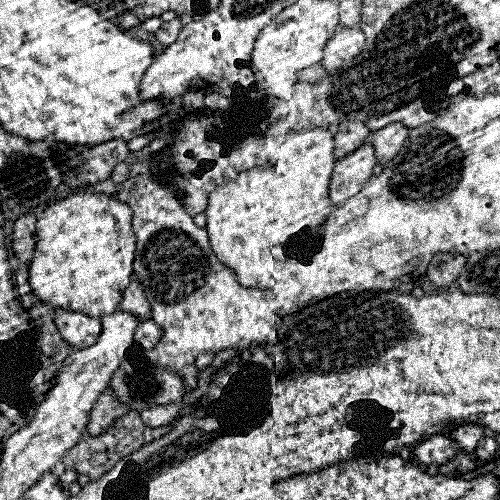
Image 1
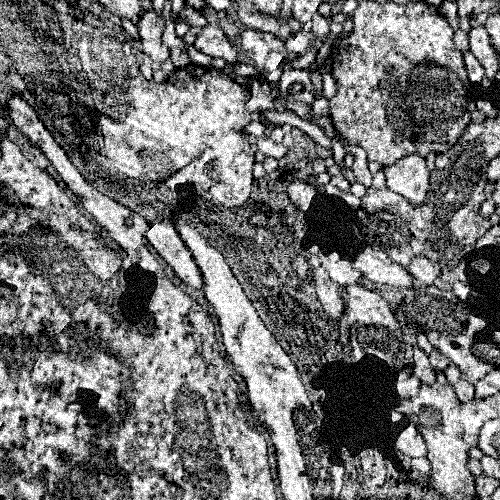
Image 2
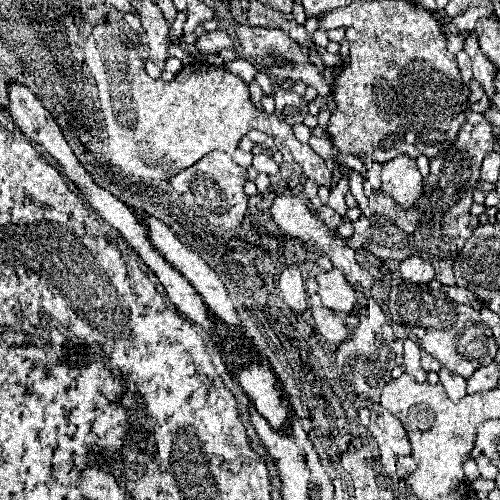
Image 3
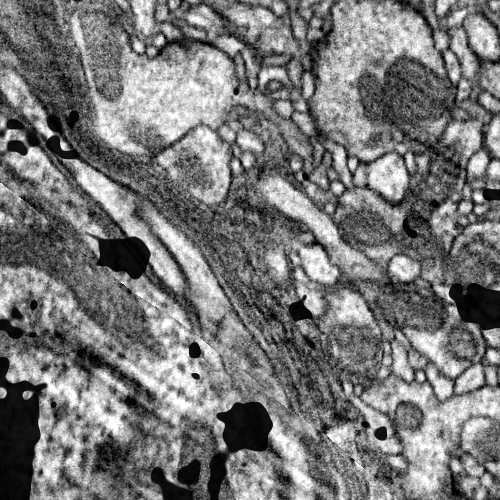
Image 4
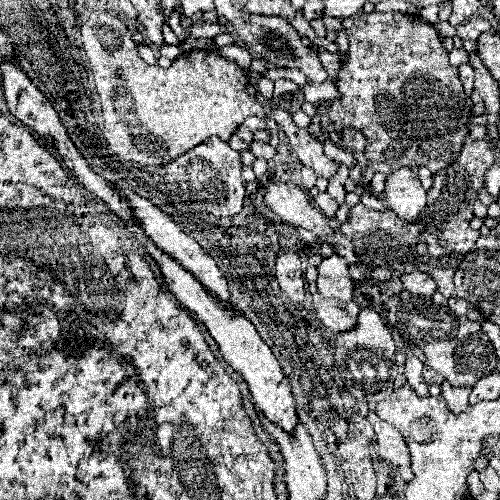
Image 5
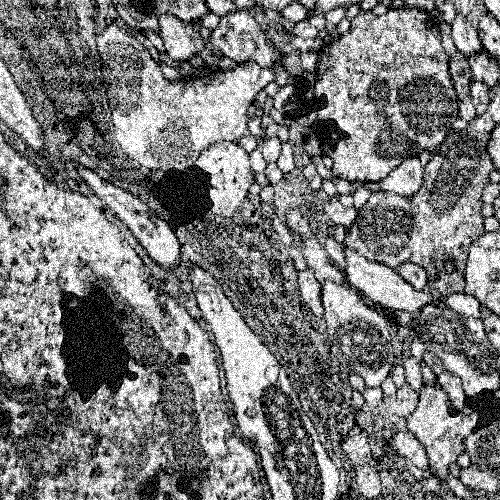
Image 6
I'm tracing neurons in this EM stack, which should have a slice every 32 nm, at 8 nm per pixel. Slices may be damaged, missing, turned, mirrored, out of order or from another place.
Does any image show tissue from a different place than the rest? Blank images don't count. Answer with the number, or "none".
1

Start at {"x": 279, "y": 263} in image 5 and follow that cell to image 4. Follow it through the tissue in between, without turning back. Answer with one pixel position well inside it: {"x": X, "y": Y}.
{"x": 276, "y": 259}

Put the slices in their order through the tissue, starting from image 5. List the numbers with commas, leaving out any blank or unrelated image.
5, 3, 4, 2, 6

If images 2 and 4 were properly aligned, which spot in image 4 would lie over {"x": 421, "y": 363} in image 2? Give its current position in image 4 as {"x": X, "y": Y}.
{"x": 400, "y": 361}

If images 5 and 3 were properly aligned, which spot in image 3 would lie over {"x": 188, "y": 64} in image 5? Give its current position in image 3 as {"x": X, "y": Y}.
{"x": 190, "y": 76}

